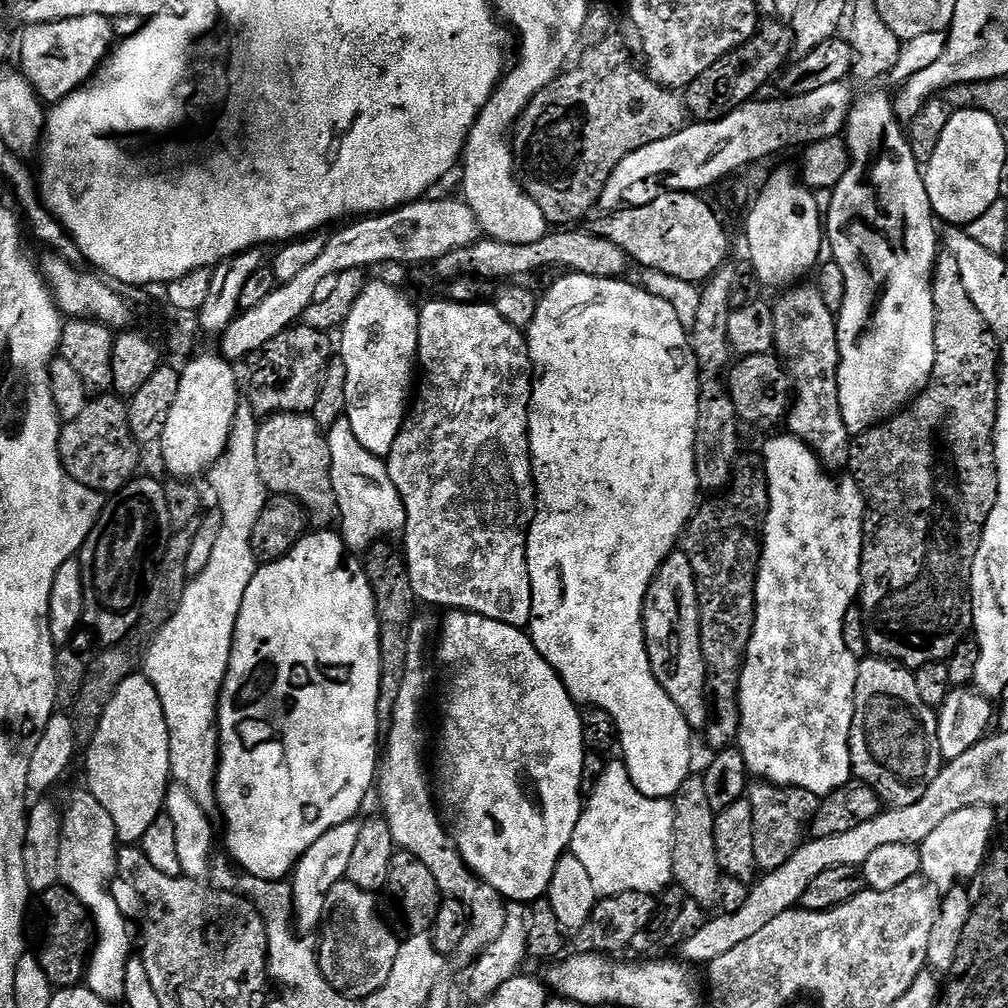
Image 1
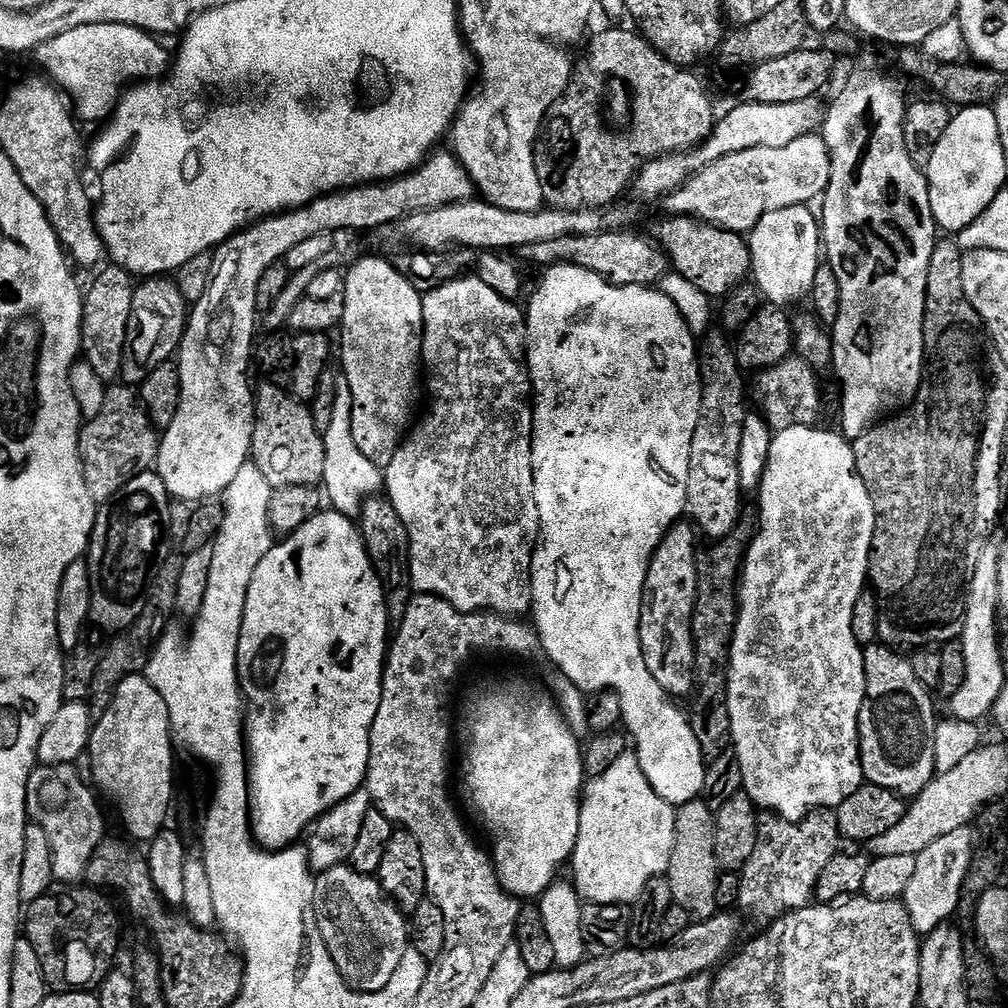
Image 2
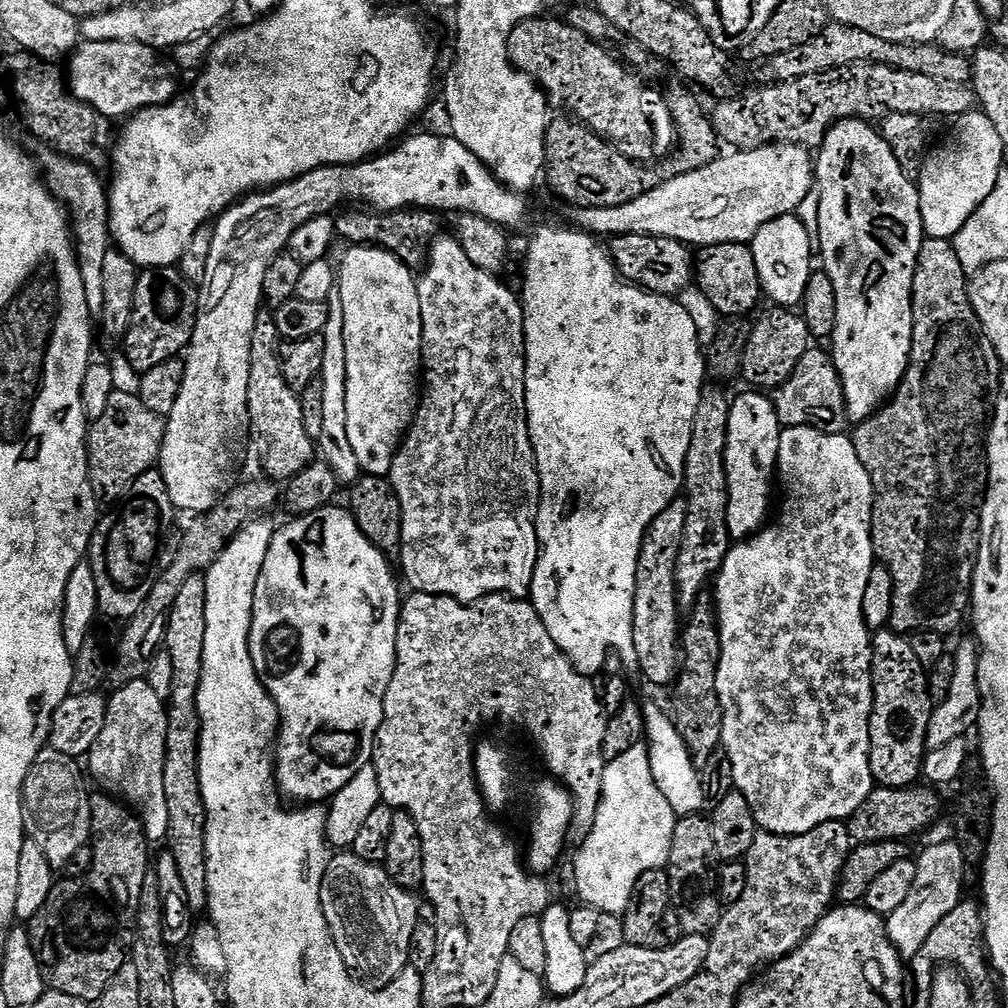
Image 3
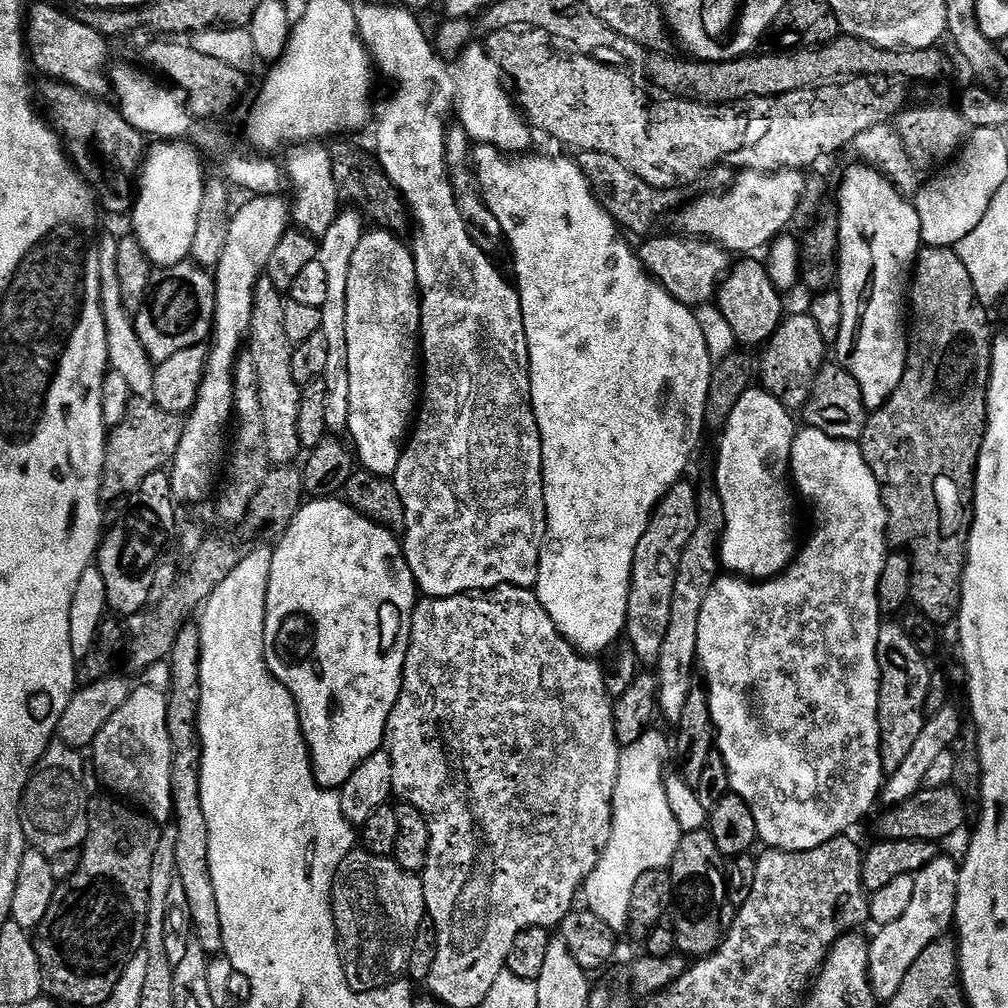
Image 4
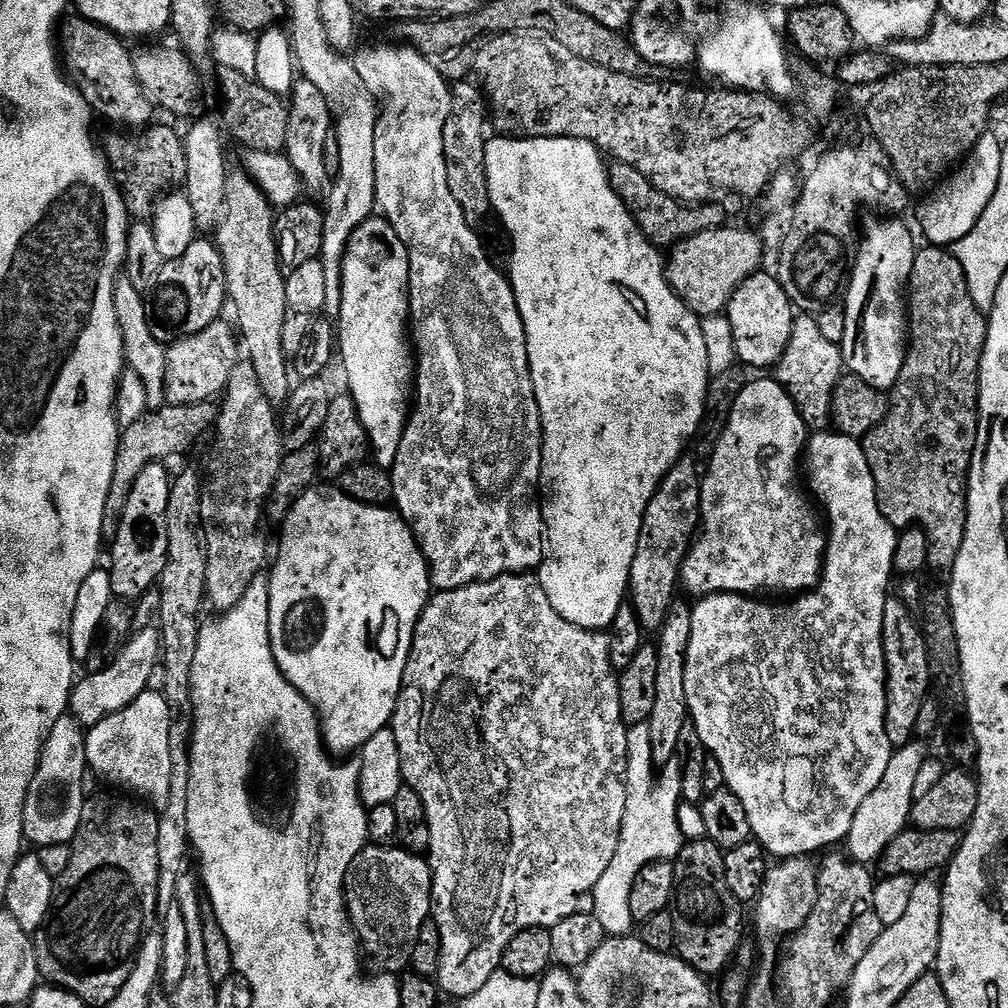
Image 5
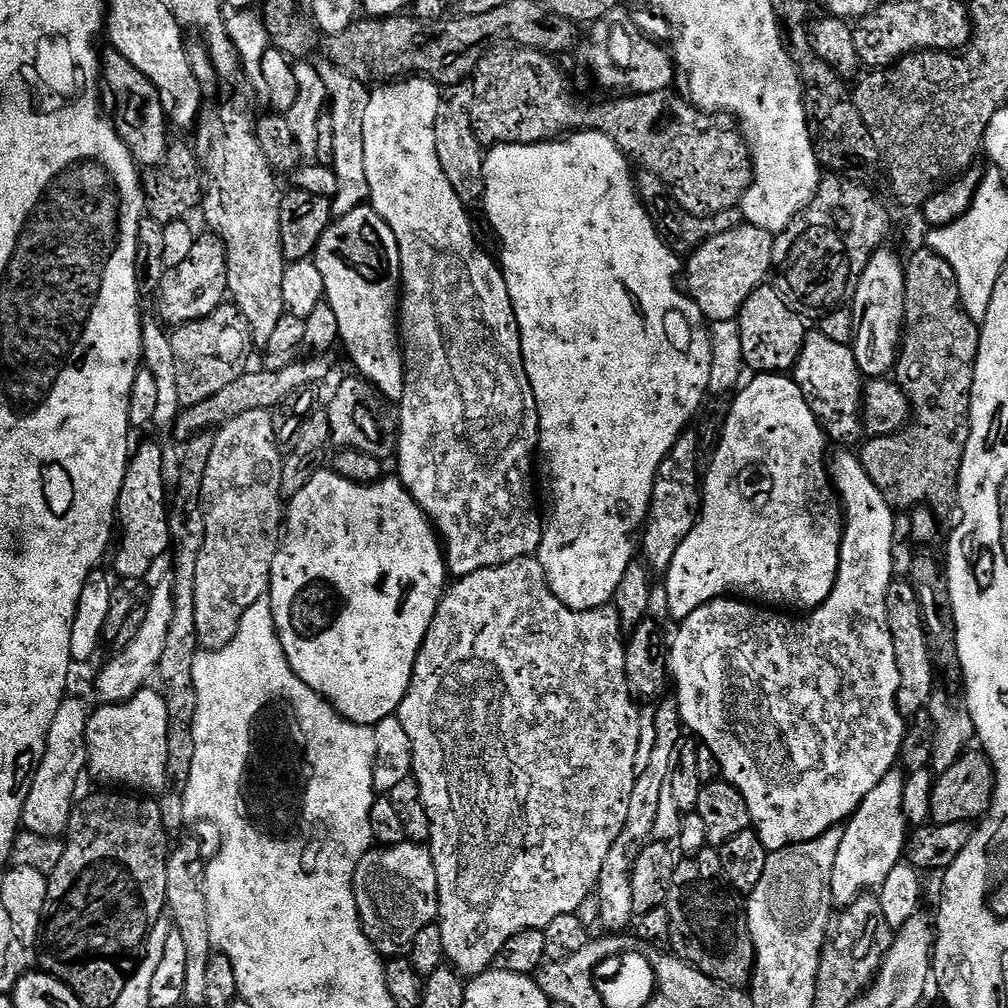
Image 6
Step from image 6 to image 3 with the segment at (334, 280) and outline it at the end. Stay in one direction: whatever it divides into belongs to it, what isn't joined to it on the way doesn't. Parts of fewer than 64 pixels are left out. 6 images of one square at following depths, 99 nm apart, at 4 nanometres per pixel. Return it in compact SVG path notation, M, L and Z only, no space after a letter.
M352 246L347 249L344 261L338 264L338 303L342 306L344 319L344 337L346 338L346 434L350 438L350 446L354 450L354 458L358 458L361 473L369 476L387 477L388 471L396 457L396 452L412 426L412 419L420 407L422 395L422 310L418 302L417 277L412 277L412 272L407 268L405 261L395 252L388 252L385 248L375 246Z

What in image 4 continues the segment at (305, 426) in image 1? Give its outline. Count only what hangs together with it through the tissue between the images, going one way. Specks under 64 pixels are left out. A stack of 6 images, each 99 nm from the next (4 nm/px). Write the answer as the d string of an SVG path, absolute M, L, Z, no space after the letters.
M262 278L256 283L256 297L254 298L254 314L252 315L252 330L250 333L250 354L254 358L254 366L258 370L258 390L260 391L260 413L264 423L264 449L269 461L273 465L291 465L295 456L302 451L300 442L300 402L302 399L301 385L294 382L292 377L292 354L294 345L286 338L284 329L284 306L286 303L281 289L275 288L272 283Z

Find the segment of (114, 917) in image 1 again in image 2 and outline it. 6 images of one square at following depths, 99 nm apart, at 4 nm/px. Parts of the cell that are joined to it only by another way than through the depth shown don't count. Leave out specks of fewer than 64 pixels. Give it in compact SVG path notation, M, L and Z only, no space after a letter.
M40 764L33 768L28 779L28 815L46 833L52 847L52 875L57 881L72 886L85 879L93 861L94 850L105 840L104 816L96 805L97 793L80 781L76 764Z

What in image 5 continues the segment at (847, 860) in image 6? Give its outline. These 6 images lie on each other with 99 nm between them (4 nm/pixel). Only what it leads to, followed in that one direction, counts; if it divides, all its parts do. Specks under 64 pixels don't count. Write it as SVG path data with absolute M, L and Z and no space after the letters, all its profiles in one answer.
M913 740L902 748L895 749L886 766L882 780L873 793L862 802L846 841L849 857L863 865L871 865L879 861L886 846L907 829L911 821L912 808L915 804L914 787L923 764L930 758L930 752L922 740Z

